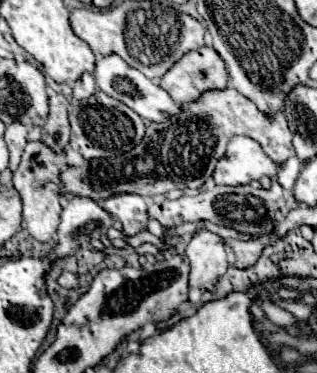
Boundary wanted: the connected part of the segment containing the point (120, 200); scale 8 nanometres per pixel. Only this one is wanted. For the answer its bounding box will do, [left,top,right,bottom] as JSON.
[100,193,148,235]

